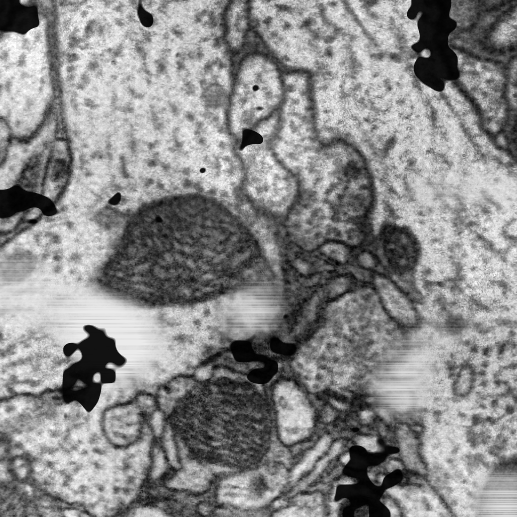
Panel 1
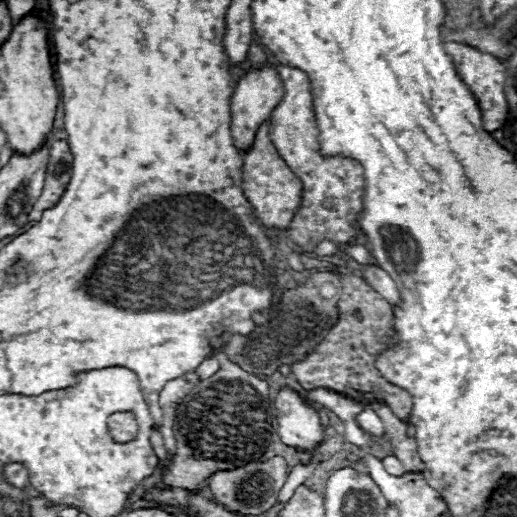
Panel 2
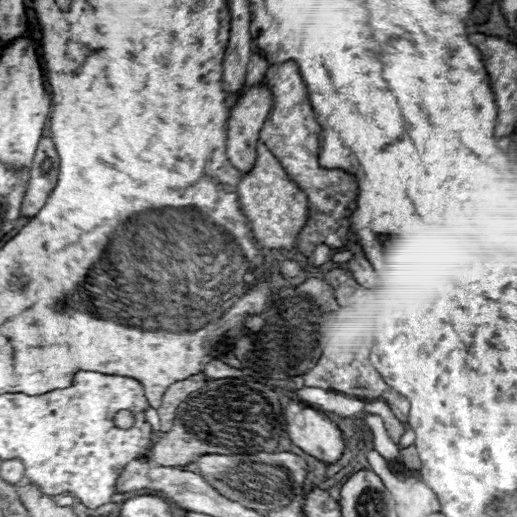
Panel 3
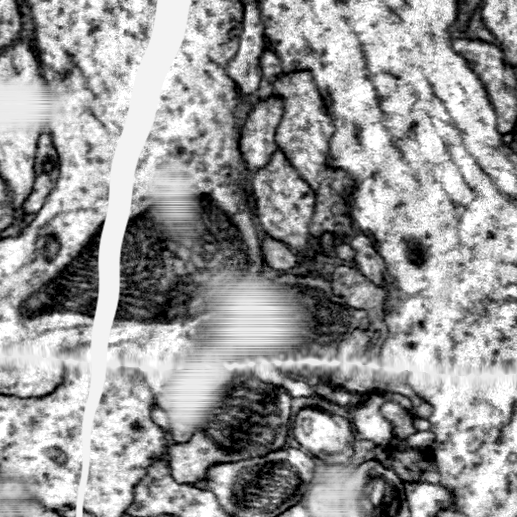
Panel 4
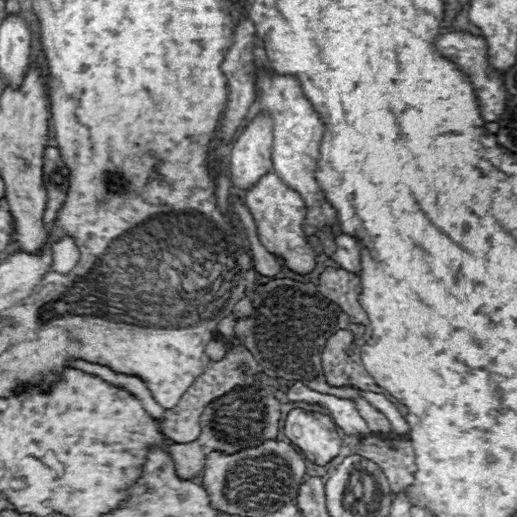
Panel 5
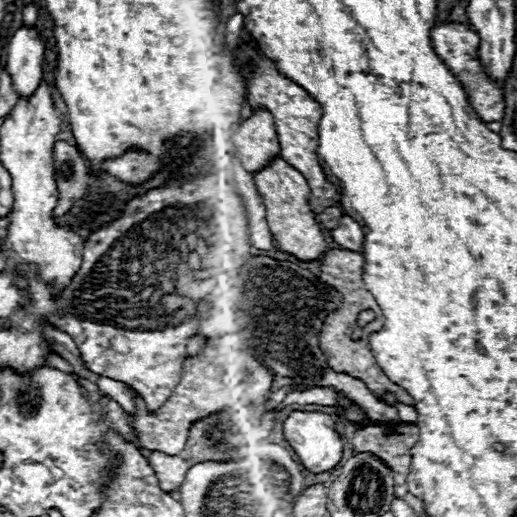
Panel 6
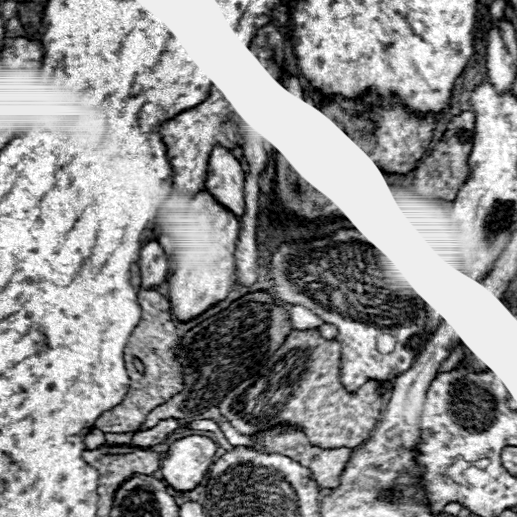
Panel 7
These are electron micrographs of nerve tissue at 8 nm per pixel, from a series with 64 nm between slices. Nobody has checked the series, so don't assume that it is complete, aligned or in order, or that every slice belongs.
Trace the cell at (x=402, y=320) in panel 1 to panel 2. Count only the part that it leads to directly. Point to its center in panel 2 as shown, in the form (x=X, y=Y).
(x=376, y=277)

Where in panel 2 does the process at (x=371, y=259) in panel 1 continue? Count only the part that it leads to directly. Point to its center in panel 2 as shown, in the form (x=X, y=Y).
(x=359, y=253)

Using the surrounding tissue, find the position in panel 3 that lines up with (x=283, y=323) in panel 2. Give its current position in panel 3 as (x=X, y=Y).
(x=285, y=331)

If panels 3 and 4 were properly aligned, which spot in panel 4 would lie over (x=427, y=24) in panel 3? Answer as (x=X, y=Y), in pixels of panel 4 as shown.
(x=419, y=36)

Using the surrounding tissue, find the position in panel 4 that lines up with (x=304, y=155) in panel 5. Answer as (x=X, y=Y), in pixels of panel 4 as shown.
(x=313, y=146)

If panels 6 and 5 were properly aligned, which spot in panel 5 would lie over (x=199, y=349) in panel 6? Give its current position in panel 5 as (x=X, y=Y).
(x=214, y=344)

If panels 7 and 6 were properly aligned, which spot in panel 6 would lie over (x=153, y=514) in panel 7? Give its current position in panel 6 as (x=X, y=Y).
(x=353, y=496)

